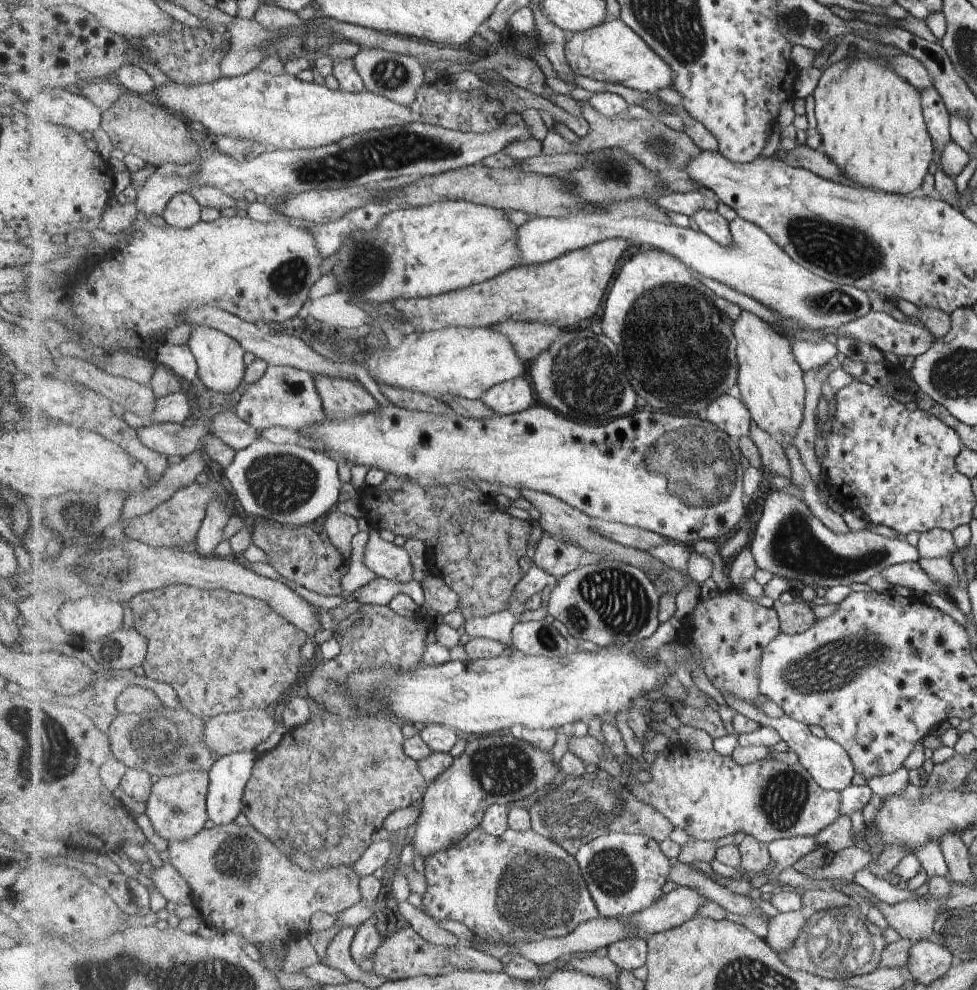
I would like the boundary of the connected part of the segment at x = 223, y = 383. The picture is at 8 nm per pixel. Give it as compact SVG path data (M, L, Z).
M206 325L198 326L191 336L189 342L191 352L195 356L198 365L198 377L203 386L211 390L213 393L222 393L226 397L237 389L242 382L248 368L243 360L246 350L239 344L235 338L227 336L225 332L217 330Z

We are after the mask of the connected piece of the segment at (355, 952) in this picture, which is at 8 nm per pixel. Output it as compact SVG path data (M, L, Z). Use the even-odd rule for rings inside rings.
M369 919L356 929L350 951L355 962L368 972L374 969L374 954L380 947L381 934L373 919Z

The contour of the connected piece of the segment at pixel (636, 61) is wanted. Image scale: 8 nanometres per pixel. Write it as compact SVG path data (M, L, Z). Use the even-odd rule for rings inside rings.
M610 17L599 26L569 34L565 53L569 67L575 74L595 81L619 84L649 94L655 94L663 88L672 88L675 82L675 70L621 18Z

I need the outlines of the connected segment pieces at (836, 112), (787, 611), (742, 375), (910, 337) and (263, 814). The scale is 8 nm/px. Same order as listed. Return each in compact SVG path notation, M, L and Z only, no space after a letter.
M856 53L855 58L832 64L824 72L813 96L816 128L821 132L825 154L843 170L847 181L859 187L899 195L922 187L923 176L927 176L933 158L933 144L921 116L921 96L917 89L885 66L885 56Z
M797 596L790 604L774 600L771 608L775 608L779 614L782 633L789 635L806 632L813 627L815 620L817 620L812 604L800 600Z
M742 312L734 324L738 352L738 388L753 422L769 432L779 444L793 444L806 410L804 372L795 360L792 337L777 330L753 312Z
M871 310L869 314L833 330L835 337L849 336L853 340L861 340L873 344L881 353L891 353L895 356L917 357L928 350L934 343L934 337L921 328L904 322L897 322L887 316Z
M313 712L311 720L306 726L295 728L291 732L286 731L281 744L277 748L258 758L252 779L247 783L245 789L242 812L256 829L267 835L283 852L286 852L307 871L326 871L326 868L342 867L342 864L352 864L352 867L354 867L359 857L363 856L363 853L367 852L367 849L375 843L375 833L379 832L379 829L383 826L383 820L389 814L393 814L395 810L411 807L413 802L423 800L426 795L429 781L419 770L418 762L405 753L406 740L403 738L402 725L403 723L399 720L386 715L362 715L354 719L332 720L328 714L321 716Z

